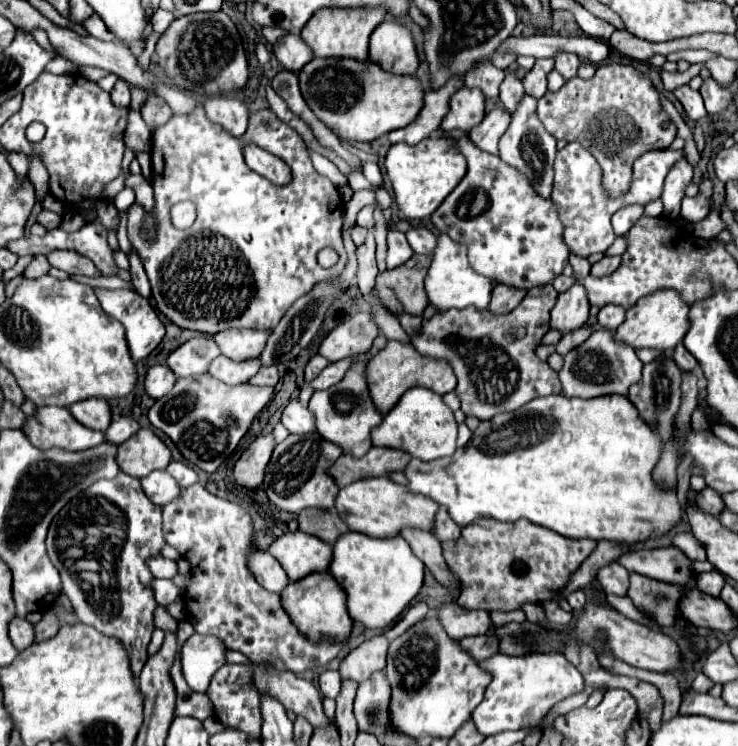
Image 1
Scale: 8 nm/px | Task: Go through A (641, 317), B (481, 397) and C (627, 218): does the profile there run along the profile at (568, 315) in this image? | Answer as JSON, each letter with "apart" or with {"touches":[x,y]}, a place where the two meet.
{"A":"apart","B":{"touches":[550,311]},"C":"apart"}

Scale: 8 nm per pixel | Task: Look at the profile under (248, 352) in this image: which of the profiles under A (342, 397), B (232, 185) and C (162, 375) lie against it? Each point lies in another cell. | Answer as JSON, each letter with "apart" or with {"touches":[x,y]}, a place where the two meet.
{"A":"apart","B":{"touches":[241,328]},"C":"apart"}

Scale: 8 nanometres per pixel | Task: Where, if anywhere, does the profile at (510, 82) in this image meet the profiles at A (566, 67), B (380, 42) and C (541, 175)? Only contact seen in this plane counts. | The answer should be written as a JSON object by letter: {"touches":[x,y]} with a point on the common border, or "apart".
{"A":"apart","B":"apart","C":{"touches":[518,105]}}

